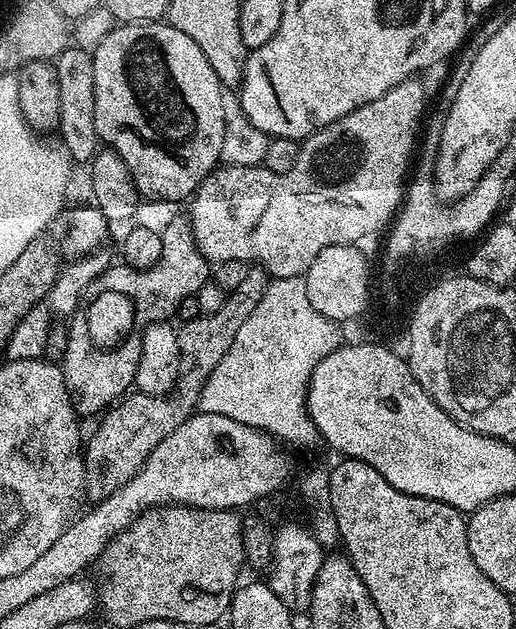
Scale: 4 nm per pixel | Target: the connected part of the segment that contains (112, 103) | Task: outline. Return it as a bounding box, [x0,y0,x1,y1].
[92,22,227,204]

